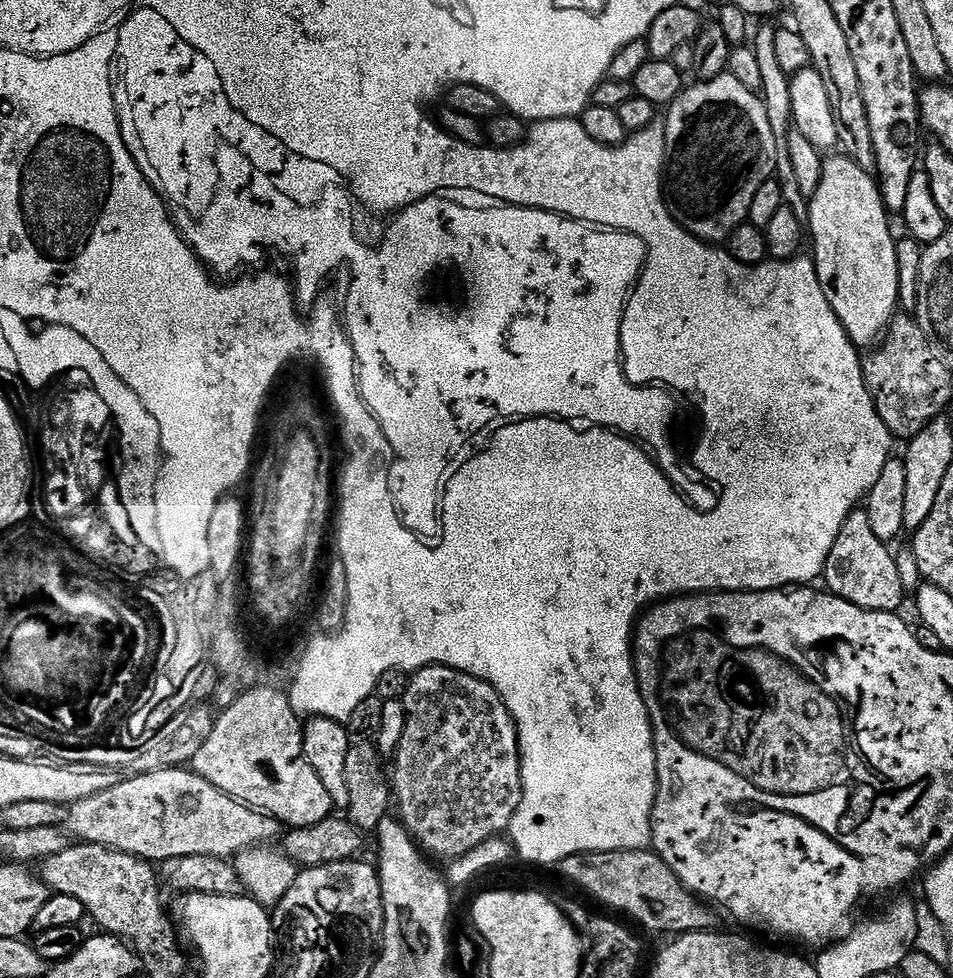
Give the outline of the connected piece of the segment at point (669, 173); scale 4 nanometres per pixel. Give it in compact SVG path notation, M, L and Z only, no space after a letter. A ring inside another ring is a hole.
M723 74L712 80L700 80L695 83L689 83L681 92L680 97L674 103L667 105L668 117L663 117L662 120L664 126L664 163L666 165L666 203L676 221L691 236L705 242L716 242L712 240L724 242L727 241L730 234L734 234L734 230L738 230L740 224L748 220L750 206L754 202L754 194L758 194L758 186L762 186L762 182L773 179L776 170L778 141L774 138L774 130L770 130L770 118L764 109L763 99L757 93L747 89L746 86L742 86L742 83L738 82L738 78L731 74Z

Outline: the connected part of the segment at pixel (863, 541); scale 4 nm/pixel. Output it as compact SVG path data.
M852 511L834 542L834 550L830 550L830 558L826 558L822 580L828 583L825 584L827 591L868 612L899 613L906 593L902 578L898 578L896 557L888 548L889 545L874 534L867 511Z

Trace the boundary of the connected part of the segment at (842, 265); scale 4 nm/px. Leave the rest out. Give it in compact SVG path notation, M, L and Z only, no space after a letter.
M843 154L837 156L829 155L825 159L822 166L822 182L818 186L818 190L808 200L808 218L806 221L807 231L810 233L810 248L814 253L816 262L816 273L818 274L818 282L822 282L822 290L826 293L826 302L830 302L830 306L834 306L834 314L838 314L838 322L842 322L842 326L846 330L849 340L856 345L857 349L868 350L873 347L883 337L891 324L893 316L897 315L898 305L900 304L900 283L898 282L898 258L896 257L897 241L892 240L892 228L888 225L890 213L884 207L884 199L880 197L880 186L876 183L873 173L862 170L862 166L858 166L858 162L854 162L850 157Z

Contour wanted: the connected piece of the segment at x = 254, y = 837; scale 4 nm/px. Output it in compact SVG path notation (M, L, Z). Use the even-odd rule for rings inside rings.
M187 767L158 769L129 777L68 808L66 828L77 841L101 844L149 862L163 862L194 854L226 860L247 848L281 839L279 820L235 800Z

